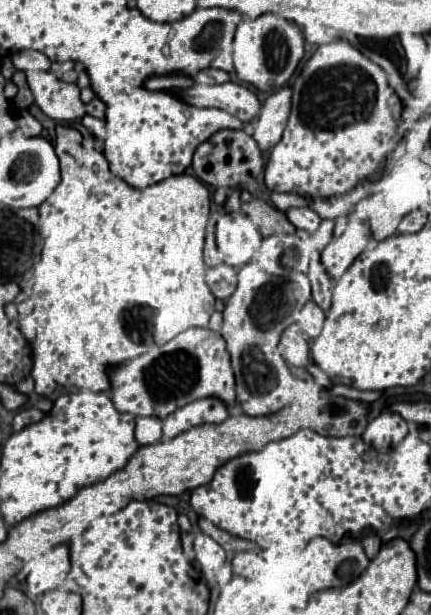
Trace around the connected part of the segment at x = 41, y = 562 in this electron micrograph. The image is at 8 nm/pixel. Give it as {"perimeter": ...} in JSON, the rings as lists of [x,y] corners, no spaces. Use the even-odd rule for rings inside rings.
{"perimeter":[[[56,545],[52,551],[30,561],[24,567],[26,573],[26,593],[40,595],[52,589],[58,589],[64,583],[66,573],[70,571],[70,551],[68,545]]]}

